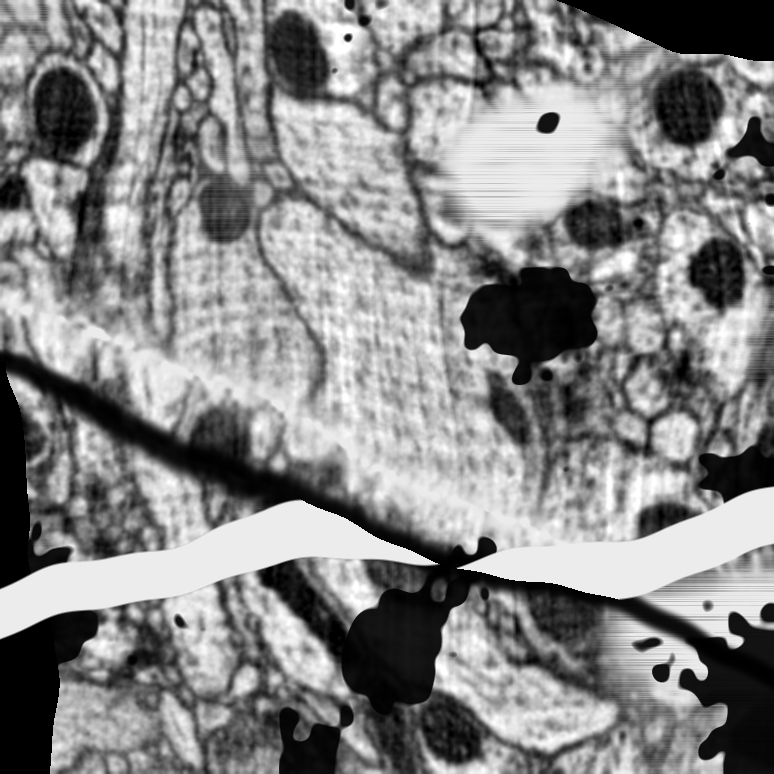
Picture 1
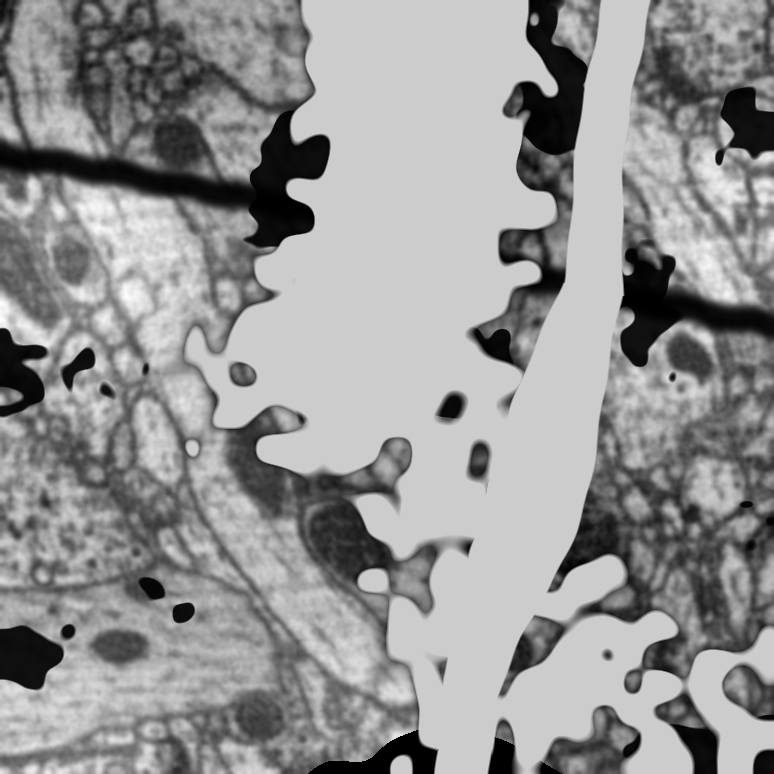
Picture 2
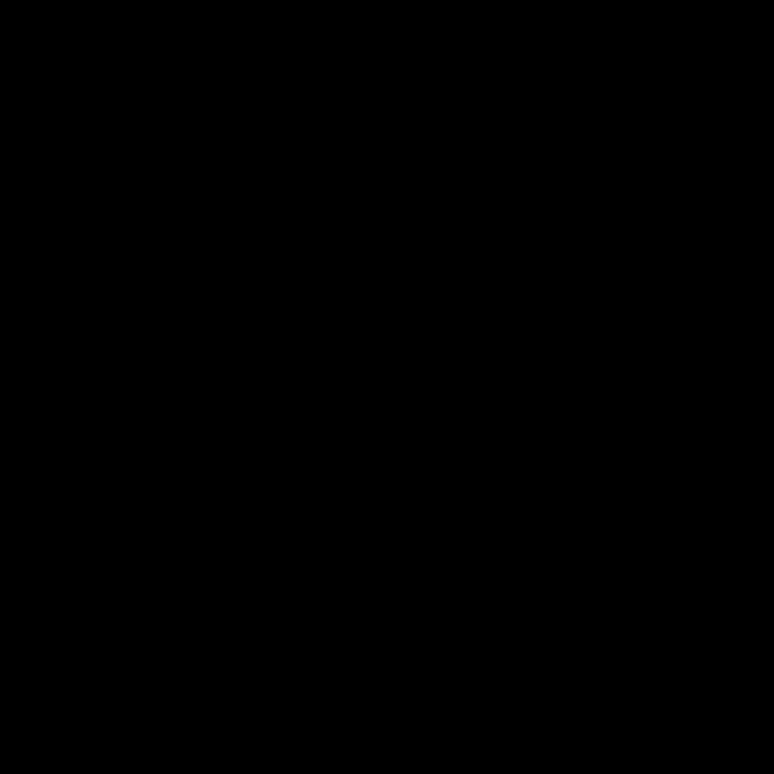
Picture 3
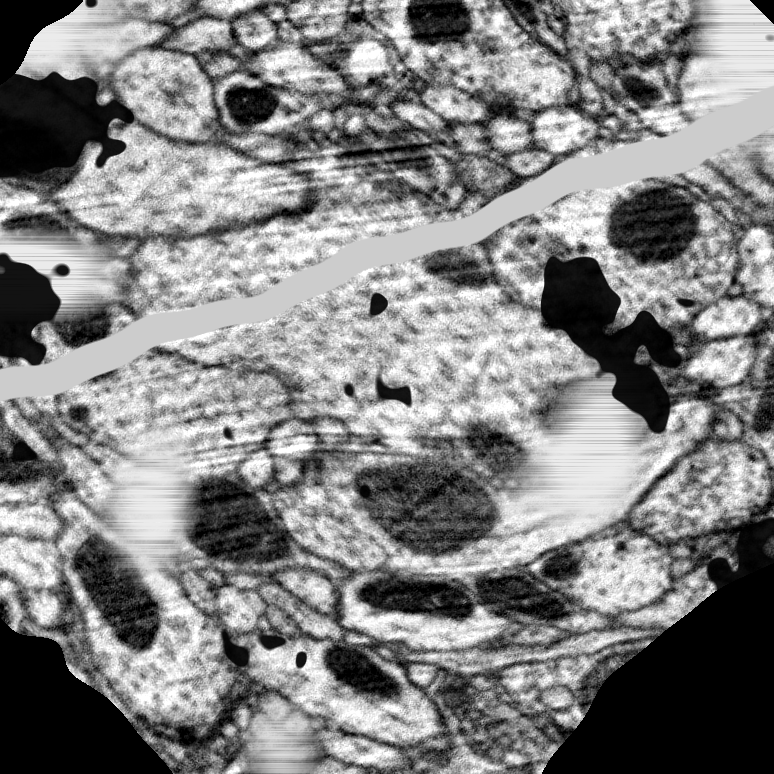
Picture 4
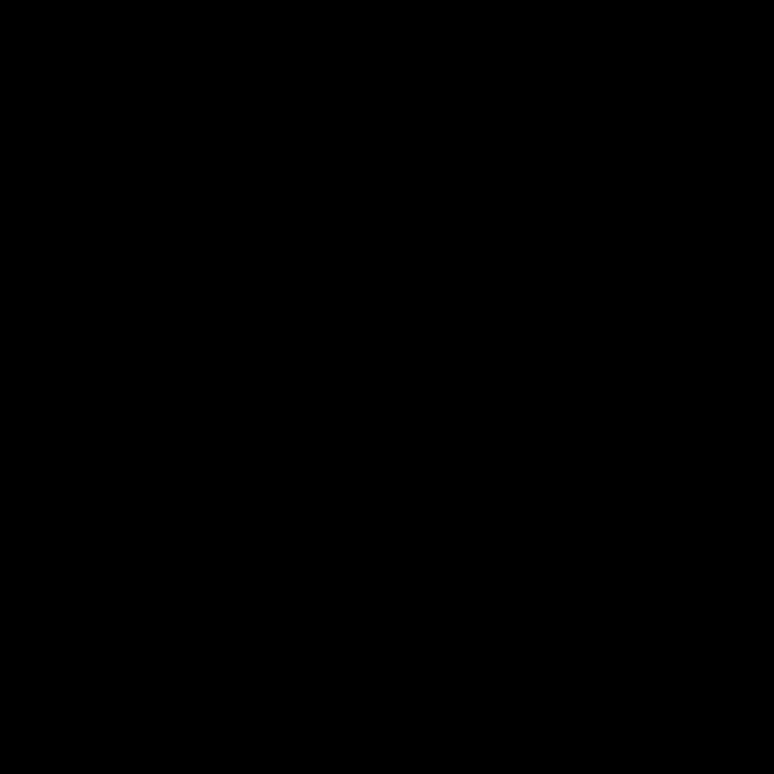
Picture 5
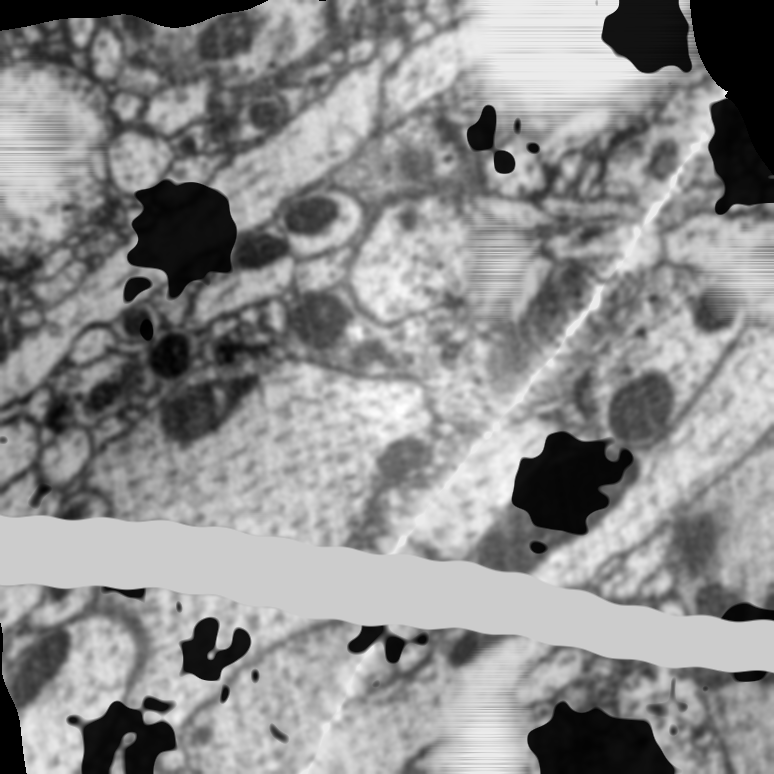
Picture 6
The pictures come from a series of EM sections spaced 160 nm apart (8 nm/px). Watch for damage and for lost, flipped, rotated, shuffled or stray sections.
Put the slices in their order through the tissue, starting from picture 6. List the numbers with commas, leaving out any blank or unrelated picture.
6, 2, 1, 4

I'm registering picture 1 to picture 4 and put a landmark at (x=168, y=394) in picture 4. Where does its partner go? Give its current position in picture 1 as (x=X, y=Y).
(x=246, y=302)

